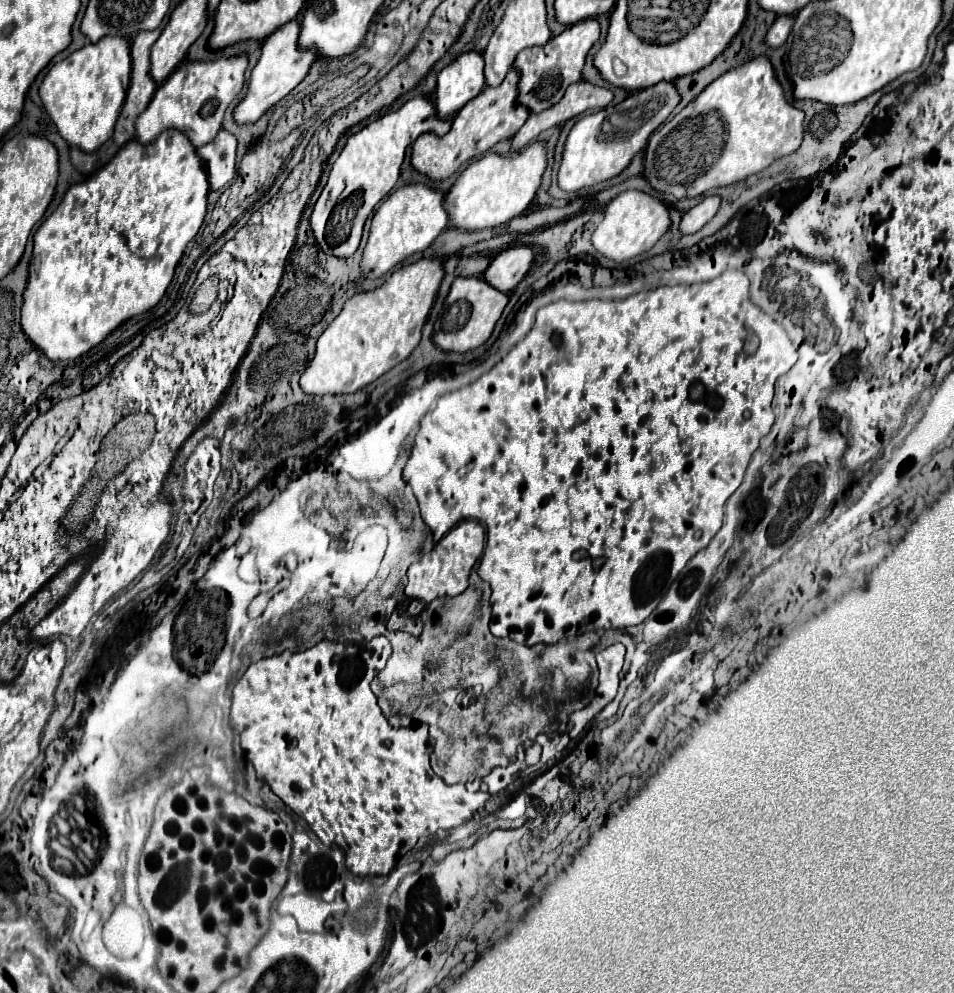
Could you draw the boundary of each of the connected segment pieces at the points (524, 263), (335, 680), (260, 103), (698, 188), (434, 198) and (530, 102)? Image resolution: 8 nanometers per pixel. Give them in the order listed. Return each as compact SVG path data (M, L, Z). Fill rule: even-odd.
M510 246L490 262L484 270L484 280L496 290L508 294L530 270L532 258L534 254L528 246Z
M376 636L372 640L364 640L360 644L350 644L344 646L342 642L336 640L320 640L316 646L306 648L302 652L290 652L284 650L280 654L274 656L264 656L262 660L254 662L248 666L248 670L240 676L240 680L236 682L234 690L232 690L232 706L230 706L230 726L240 734L240 744L246 752L246 758L252 762L256 774L270 786L270 790L280 796L280 800L286 802L286 806L296 812L298 816L302 816L312 832L324 842L324 844L336 844L346 852L346 866L360 876L368 876L368 874L388 874L396 862L408 854L414 846L418 846L420 840L428 840L430 836L434 836L438 830L450 830L458 824L462 824L466 818L470 818L474 812L484 808L486 796L482 796L480 790L480 782L472 782L472 784L446 784L442 778L438 778L434 774L434 770L430 768L430 752L434 748L434 742L428 734L428 726L422 724L418 728L392 728L388 724L388 720L384 718L374 692L370 690L370 680L374 678L374 674L384 668L386 660L390 656L390 642L386 636Z
M292 20L284 26L280 26L274 34L270 34L262 42L262 52L260 52L260 58L258 58L252 74L250 74L246 96L234 108L234 120L238 124L256 122L268 108L272 108L290 90L294 90L304 80L304 76L308 74L312 62L316 60L316 52L298 48L298 32L300 32L300 24L296 20Z
M760 56L722 74L718 80L714 80L714 84L710 84L710 88L704 88L670 122L658 126L658 130L648 140L642 176L652 184L654 190L672 194L678 200L700 196L712 188L730 186L752 174L758 174L774 160L792 154L802 142L802 132L804 112L786 102L770 60L766 56Z
M408 184L388 194L388 198L374 212L370 222L370 236L362 252L362 278L376 280L390 272L408 256L426 250L432 240L448 226L448 212L444 210L444 196L424 184Z
M590 18L574 26L568 26L562 34L550 38L550 42L544 46L526 48L518 52L514 60L514 68L520 72L518 102L534 114L560 102L566 88L582 78L582 66L584 66L586 54L598 38L600 38L600 24L594 18Z

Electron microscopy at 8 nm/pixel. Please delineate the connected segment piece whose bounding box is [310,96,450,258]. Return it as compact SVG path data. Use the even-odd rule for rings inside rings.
M416 96L396 112L390 112L380 120L370 122L360 132L352 134L344 150L340 152L338 160L334 162L328 182L310 214L310 228L314 232L318 246L326 254L334 254L338 258L352 256L358 250L362 228L368 214L396 184L406 148L420 134L432 132L444 136L448 130L450 120L438 118L434 114L434 104L428 98Z

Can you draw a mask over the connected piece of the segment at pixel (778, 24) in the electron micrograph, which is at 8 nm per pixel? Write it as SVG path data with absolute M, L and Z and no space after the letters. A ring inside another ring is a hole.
M778 16L774 20L774 24L770 26L770 30L766 32L764 36L764 42L770 46L770 48L778 48L786 42L788 34L790 34L790 24L794 24L794 18L792 16Z

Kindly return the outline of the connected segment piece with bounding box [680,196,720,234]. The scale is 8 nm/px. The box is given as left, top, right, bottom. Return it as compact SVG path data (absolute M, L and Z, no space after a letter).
M706 196L700 204L696 204L694 208L690 208L688 212L682 214L682 222L680 222L680 232L682 234L692 234L696 230L700 230L720 208L720 196Z

